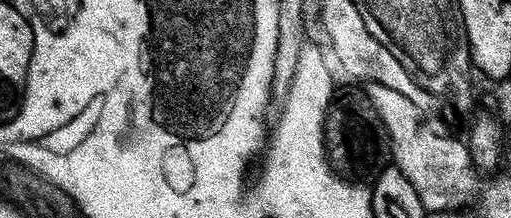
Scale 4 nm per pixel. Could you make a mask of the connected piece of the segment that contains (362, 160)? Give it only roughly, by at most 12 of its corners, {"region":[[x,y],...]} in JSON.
{"region":[[364,87],[334,95],[323,133],[329,167],[369,182],[387,137]]}

